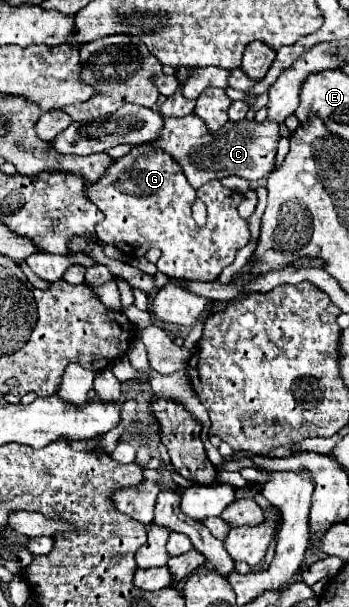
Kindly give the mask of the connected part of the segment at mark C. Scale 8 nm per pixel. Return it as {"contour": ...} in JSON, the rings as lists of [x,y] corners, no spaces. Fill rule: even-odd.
{"contour":[[[196,115],[186,117],[164,117],[164,127],[160,129],[158,139],[150,141],[150,147],[162,149],[172,155],[172,159],[182,167],[188,183],[192,187],[200,187],[206,181],[222,179],[226,175],[238,175],[248,181],[260,181],[274,169],[274,157],[278,147],[278,125],[270,121],[256,123],[242,119],[238,123],[228,121],[216,133],[208,133],[204,129],[204,121]]]}

